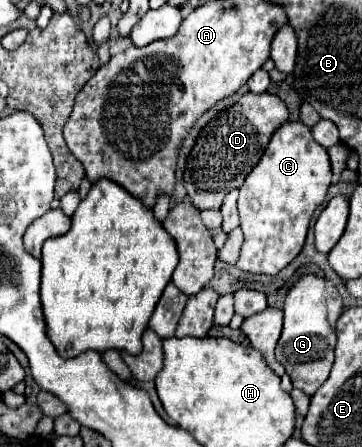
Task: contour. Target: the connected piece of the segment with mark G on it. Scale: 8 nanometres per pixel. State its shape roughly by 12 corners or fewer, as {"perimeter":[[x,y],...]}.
{"perimeter":[[304,275],[276,359],[312,397],[330,375],[342,299]]}

